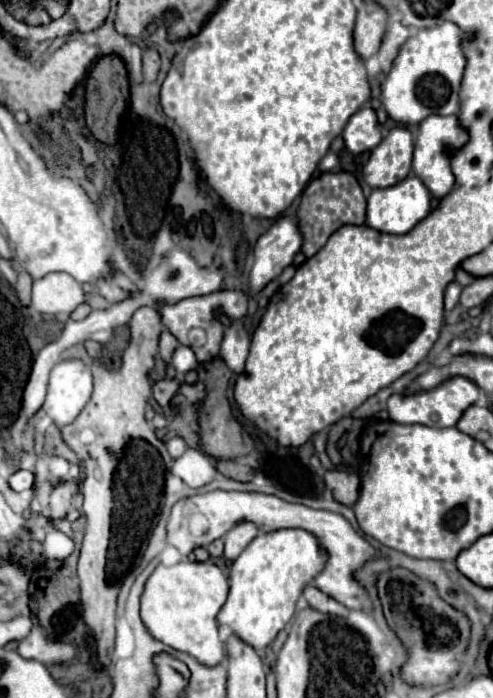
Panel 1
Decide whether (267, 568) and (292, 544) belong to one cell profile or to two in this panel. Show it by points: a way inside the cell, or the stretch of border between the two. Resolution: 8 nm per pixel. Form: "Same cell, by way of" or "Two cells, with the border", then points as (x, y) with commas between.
Same cell, by way of (291, 548)

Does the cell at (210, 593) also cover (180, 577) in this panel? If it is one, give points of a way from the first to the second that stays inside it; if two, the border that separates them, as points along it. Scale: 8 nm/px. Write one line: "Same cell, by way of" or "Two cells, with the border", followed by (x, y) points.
Same cell, by way of (195, 585)

